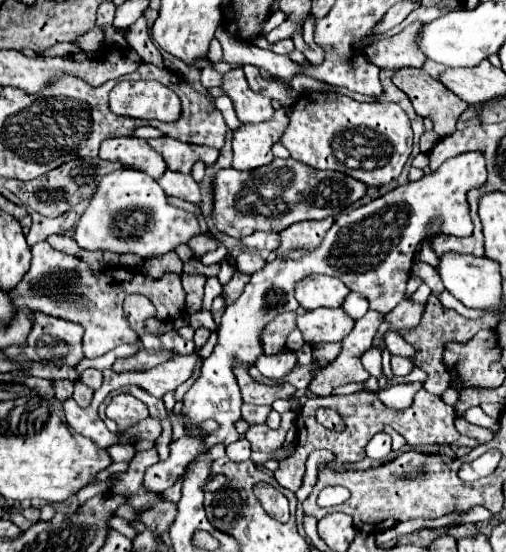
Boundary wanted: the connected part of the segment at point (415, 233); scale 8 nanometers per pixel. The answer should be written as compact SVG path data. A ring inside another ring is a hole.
M466 151L462 155L446 159L436 171L424 175L418 181L404 183L394 191L372 199L370 203L340 215L330 231L324 237L324 243L312 251L292 251L284 259L274 259L264 269L256 271L242 295L234 305L228 305L218 327L218 343L208 359L204 359L202 369L190 391L184 395L184 413L190 417L186 423L188 433L204 435L212 445L232 443L240 435L234 429L234 423L240 419L240 387L234 375L234 363L240 361L248 369L264 355L260 341L262 329L278 315L286 311L296 311L300 305L294 299L294 283L312 273L330 273L338 277L350 291L362 293L370 309L380 311L382 315L392 311L406 297L406 281L414 261L418 243L428 233L428 221L434 217L444 219L446 235L468 237L472 233L472 221L468 215L466 191L478 187L486 181L486 159L482 151ZM204 419L214 419L220 423L216 433L204 433L196 425Z

